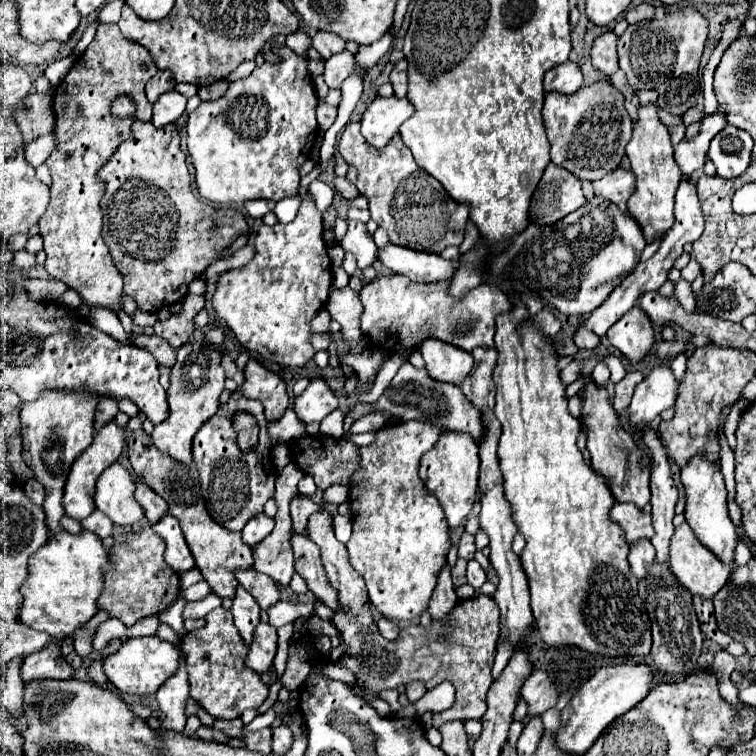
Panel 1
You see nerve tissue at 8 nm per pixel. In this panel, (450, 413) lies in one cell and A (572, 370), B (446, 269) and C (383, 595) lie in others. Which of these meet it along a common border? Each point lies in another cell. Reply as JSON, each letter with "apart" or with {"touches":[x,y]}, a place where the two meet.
{"A":"apart","B":"apart","C":{"touches":[423,421]}}

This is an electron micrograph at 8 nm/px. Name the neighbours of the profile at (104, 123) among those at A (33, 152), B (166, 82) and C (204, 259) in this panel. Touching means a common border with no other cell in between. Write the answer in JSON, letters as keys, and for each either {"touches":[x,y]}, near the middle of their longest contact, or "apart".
{"A":{"touches":[53,147]},"B":{"touches":[145,88]},"C":{"touches":[103,193]}}

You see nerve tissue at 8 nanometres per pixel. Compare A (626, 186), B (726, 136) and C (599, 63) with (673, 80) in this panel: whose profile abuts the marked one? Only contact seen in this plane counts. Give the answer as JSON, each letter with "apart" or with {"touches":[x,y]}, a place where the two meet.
{"A":"apart","B":"apart","C":{"touches":[617,53]}}

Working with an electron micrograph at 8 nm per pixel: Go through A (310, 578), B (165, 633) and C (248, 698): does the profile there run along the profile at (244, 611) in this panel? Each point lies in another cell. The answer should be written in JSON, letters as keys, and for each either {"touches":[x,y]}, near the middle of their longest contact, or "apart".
{"A":"apart","B":"apart","C":{"touches":[236,629]}}

